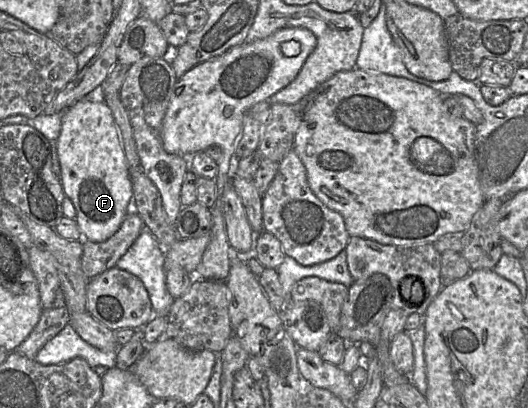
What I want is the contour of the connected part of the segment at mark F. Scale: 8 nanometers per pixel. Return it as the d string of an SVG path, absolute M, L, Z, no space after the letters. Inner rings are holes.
M85 98L69 106L63 111L62 128L56 145L64 193L74 204L77 211L75 219L83 234L79 241L83 244L87 241L106 241L117 232L131 211L133 201L133 184L128 162L109 106L105 102L94 102Z

